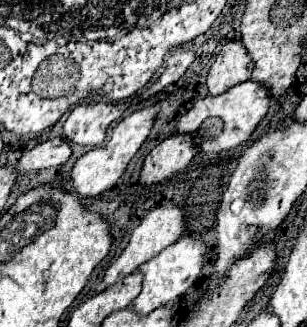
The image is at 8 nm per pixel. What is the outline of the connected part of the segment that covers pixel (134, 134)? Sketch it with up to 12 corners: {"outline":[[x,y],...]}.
{"outline":[[159,108],[123,118],[107,146],[83,154],[73,170],[81,196],[115,186],[151,134]]}

